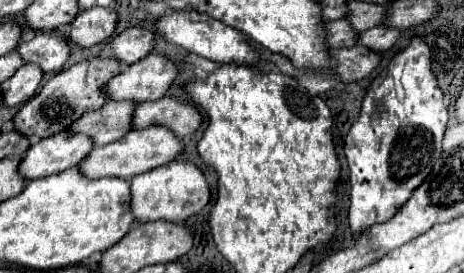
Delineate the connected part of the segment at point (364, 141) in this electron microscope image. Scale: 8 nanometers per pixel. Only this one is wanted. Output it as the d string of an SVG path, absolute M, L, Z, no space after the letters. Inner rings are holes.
M412 37L410 45L400 49L382 69L382 73L370 81L370 87L362 99L362 109L358 121L352 125L344 141L344 153L350 167L350 227L352 233L360 233L374 223L388 221L398 207L402 207L410 193L426 179L432 171L434 161L442 153L442 137L448 123L448 109L444 105L444 95L438 87L436 75L432 73L430 47L422 37Z

